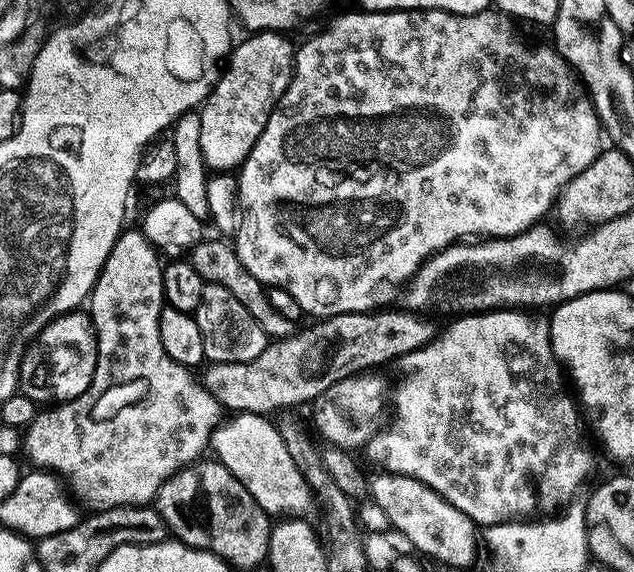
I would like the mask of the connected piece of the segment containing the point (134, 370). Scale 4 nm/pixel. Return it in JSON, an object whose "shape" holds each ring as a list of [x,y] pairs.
{"shape":[[[124,230],[123,234],[113,245],[109,257],[105,261],[99,279],[95,282],[95,288],[91,290],[89,296],[89,314],[91,324],[95,326],[95,335],[99,352],[97,353],[97,365],[93,373],[93,381],[81,397],[71,399],[67,403],[56,403],[40,410],[35,416],[35,420],[25,428],[21,435],[21,451],[27,454],[30,466],[35,469],[54,473],[69,488],[70,494],[74,496],[80,504],[91,507],[92,512],[104,511],[110,507],[141,507],[150,504],[154,500],[155,494],[161,489],[161,485],[166,479],[172,479],[174,475],[182,471],[184,467],[190,467],[192,463],[200,458],[203,450],[208,450],[211,436],[215,434],[215,428],[221,422],[221,406],[211,395],[202,382],[194,379],[192,368],[181,365],[165,353],[165,345],[161,345],[161,329],[159,328],[159,318],[165,306],[163,297],[163,268],[164,264],[159,263],[160,252],[144,237],[142,230]]]}

